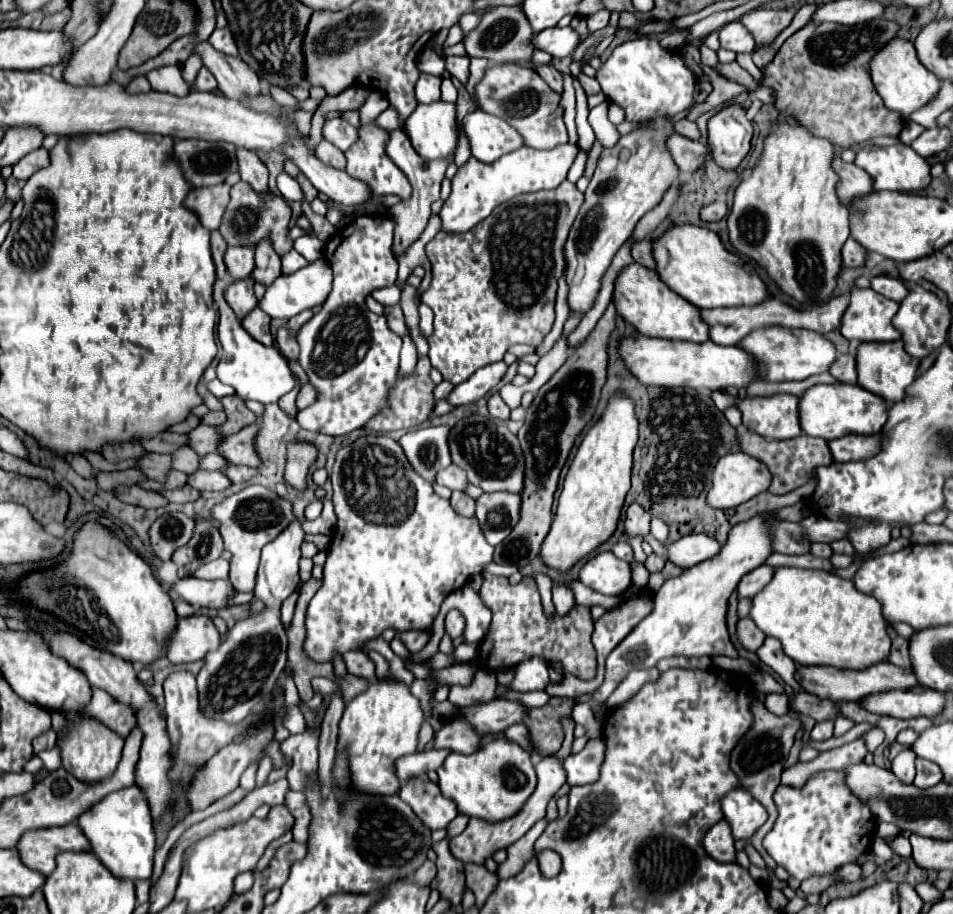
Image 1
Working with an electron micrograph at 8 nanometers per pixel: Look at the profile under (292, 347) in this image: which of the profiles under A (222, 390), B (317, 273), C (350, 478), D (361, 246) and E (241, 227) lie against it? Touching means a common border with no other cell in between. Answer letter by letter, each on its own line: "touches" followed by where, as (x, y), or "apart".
A: apart
B: touches (298, 313)
C: apart
D: touches (297, 334)
E: apart

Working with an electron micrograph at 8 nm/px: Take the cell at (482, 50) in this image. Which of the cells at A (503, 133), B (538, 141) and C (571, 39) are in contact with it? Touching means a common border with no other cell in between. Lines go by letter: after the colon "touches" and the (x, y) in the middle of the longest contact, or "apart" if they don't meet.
A: apart
B: touches (511, 61)
C: touches (532, 42)

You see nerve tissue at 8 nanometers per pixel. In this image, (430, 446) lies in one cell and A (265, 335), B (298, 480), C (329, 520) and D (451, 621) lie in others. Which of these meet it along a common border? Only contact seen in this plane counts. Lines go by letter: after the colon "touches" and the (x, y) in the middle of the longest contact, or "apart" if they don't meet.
A: apart
B: apart
C: apart
D: apart

